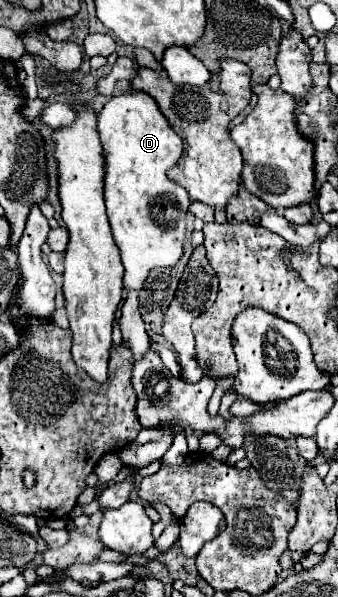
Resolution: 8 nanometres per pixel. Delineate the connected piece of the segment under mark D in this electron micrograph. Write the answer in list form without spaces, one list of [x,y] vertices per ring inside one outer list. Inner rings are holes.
[[[127,90],[125,94],[113,96],[99,112],[97,130],[105,150],[105,206],[113,238],[121,250],[125,266],[123,282],[129,292],[121,309],[119,327],[137,362],[149,350],[149,334],[139,312],[137,290],[143,286],[151,268],[175,266],[183,254],[185,216],[191,198],[185,188],[169,180],[167,172],[181,160],[185,148],[147,92]]]

